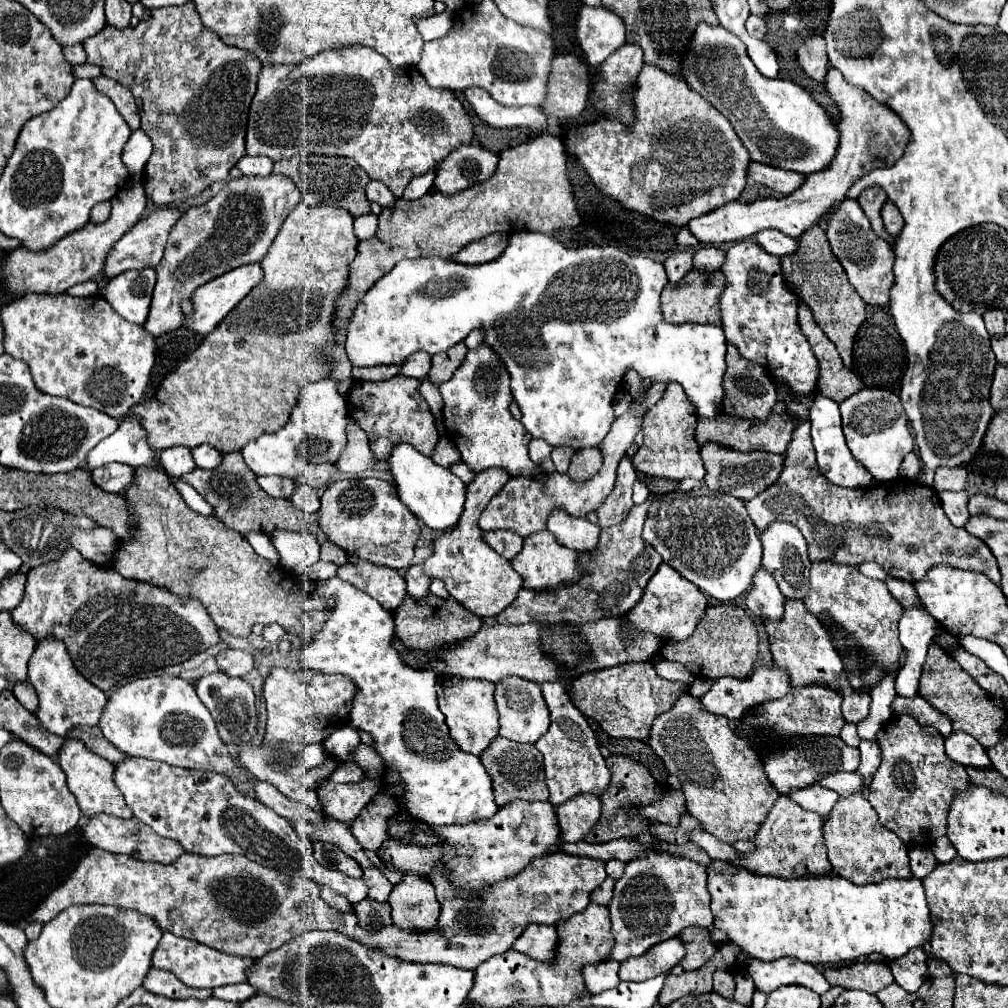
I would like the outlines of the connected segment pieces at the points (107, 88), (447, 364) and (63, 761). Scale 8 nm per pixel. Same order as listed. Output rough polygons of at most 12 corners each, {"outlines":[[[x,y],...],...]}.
{"outlines":[[[104,75],[92,79],[116,105],[132,131],[140,129],[140,113],[132,93]],[[464,343],[432,355],[430,381],[448,381],[466,353]],[[66,739],[58,765],[84,815],[130,819],[112,763]]]}

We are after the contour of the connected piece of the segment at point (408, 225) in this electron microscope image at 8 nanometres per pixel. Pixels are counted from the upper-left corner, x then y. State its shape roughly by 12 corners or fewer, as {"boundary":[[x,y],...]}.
{"boundary":[[564,143],[500,153],[456,195],[382,209],[336,309],[330,379],[352,377],[352,309],[398,261],[490,233],[580,227]]}

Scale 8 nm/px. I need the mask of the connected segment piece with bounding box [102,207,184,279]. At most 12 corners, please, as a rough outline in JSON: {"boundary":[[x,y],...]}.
{"boundary":[[182,207],[156,209],[108,253],[104,279],[158,267]]}

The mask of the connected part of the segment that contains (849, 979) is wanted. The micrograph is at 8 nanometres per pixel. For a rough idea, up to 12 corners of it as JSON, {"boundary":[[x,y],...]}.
{"boundary":[[886,963],[824,969],[830,985],[872,995],[894,983]]}

